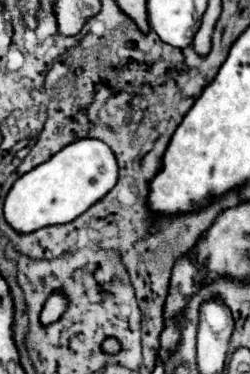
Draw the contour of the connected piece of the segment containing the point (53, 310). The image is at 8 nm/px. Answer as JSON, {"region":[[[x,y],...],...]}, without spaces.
{"region":[[[54,291],[54,293],[52,293],[48,299],[46,299],[46,303],[44,303],[44,309],[42,309],[40,321],[42,321],[44,325],[58,321],[58,319],[62,317],[62,313],[66,311],[66,305],[68,305],[68,301],[66,301],[64,293]]]}

